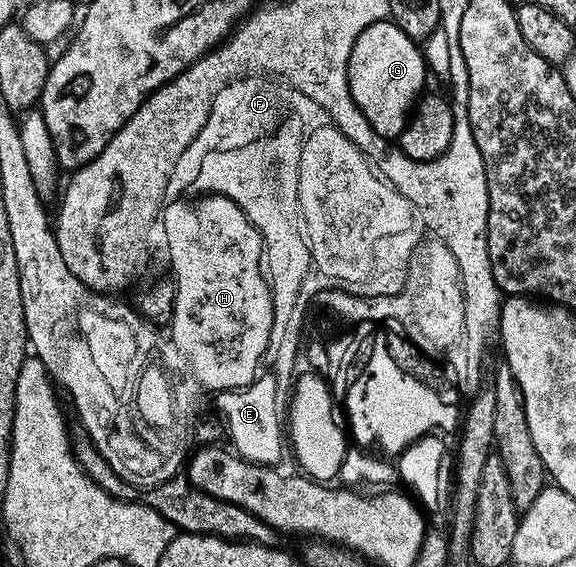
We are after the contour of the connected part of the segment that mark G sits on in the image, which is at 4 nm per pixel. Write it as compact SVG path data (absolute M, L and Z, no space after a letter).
M386 20L366 26L365 31L359 36L359 40L355 40L355 48L351 48L351 60L347 64L349 91L359 112L363 112L363 116L367 116L367 124L371 124L378 139L400 139L406 124L409 123L409 115L418 101L419 95L426 89L426 87L424 88L425 58L417 46L420 45L414 39L409 38L407 32L403 32L391 20Z

